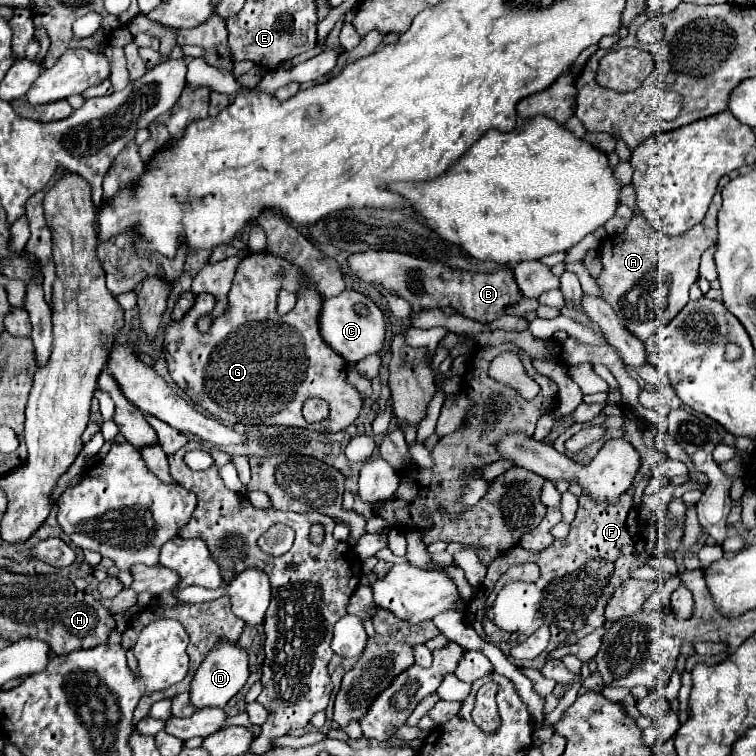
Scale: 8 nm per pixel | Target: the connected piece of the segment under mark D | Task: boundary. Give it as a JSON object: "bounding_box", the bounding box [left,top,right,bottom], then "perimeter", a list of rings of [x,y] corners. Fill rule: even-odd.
{"bounding_box":[191,640,249,708],"perimeter":[[[219,640],[209,654],[205,656],[205,660],[201,662],[201,666],[197,668],[193,680],[191,680],[191,704],[195,704],[197,708],[209,708],[209,706],[225,706],[247,682],[249,678],[249,656],[247,650],[239,646],[239,642],[229,642],[229,640]]]}

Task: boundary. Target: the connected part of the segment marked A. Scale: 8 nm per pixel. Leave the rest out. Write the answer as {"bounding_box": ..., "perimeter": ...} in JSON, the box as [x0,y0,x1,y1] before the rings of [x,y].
{"bounding_box":[597,176,729,342],"perimeter":[[[729,176],[719,180],[719,188],[707,216],[681,236],[655,232],[645,216],[635,210],[625,232],[603,240],[599,248],[603,270],[597,284],[601,286],[603,300],[611,304],[623,326],[639,340],[645,342],[651,334],[655,334],[657,322],[673,320],[673,316],[677,316],[677,312],[689,302],[689,288],[699,276],[701,256],[717,242],[717,214],[721,210],[721,190],[727,182]]]}

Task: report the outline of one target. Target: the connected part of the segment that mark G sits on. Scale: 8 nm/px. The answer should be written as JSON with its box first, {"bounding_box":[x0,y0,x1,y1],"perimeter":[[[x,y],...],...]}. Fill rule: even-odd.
{"bounding_box":[165,254,363,432],"perimeter":[[[249,254],[249,256],[245,256],[245,258],[239,262],[237,274],[235,274],[235,278],[233,278],[233,286],[231,286],[227,298],[229,298],[229,310],[225,312],[225,316],[215,318],[215,320],[211,322],[211,328],[209,328],[207,332],[201,332],[201,330],[197,328],[197,320],[199,320],[201,316],[211,314],[211,310],[213,310],[213,306],[215,306],[215,296],[211,296],[211,294],[199,294],[197,300],[195,300],[195,306],[185,314],[185,318],[179,320],[179,322],[173,322],[173,324],[167,328],[167,332],[165,332],[165,350],[167,350],[167,352],[165,352],[165,360],[167,360],[169,374],[171,374],[171,378],[175,380],[175,384],[189,394],[189,398],[191,398],[193,402],[197,402],[199,406],[203,406],[203,408],[205,408],[207,412],[211,412],[215,418],[219,418],[219,420],[223,420],[223,422],[229,422],[229,424],[235,424],[235,422],[239,422],[239,420],[259,420],[259,422],[241,422],[241,424],[279,424],[279,426],[299,426],[299,428],[307,428],[309,424],[307,424],[307,420],[303,418],[301,408],[303,408],[303,402],[305,402],[307,398],[317,396],[317,398],[323,398],[323,400],[329,404],[329,416],[327,416],[327,420],[323,420],[323,422],[319,422],[319,424],[311,424],[311,430],[321,430],[321,432],[339,432],[339,430],[347,428],[347,426],[359,416],[361,406],[363,406],[363,398],[361,398],[361,394],[347,382],[347,362],[345,362],[329,344],[325,344],[325,340],[323,340],[321,334],[319,334],[319,322],[317,322],[317,318],[319,318],[319,308],[321,308],[321,304],[323,304],[323,298],[317,294],[315,286],[305,286],[305,284],[303,284],[301,272],[299,272],[297,266],[293,266],[293,264],[289,264],[287,260],[283,260],[283,258],[279,258],[279,256],[273,256],[273,254]],[[279,290],[293,290],[293,292],[297,290],[297,304],[295,304],[295,308],[293,308],[291,312],[283,314],[283,316],[277,312],[277,296],[279,296]]]}

